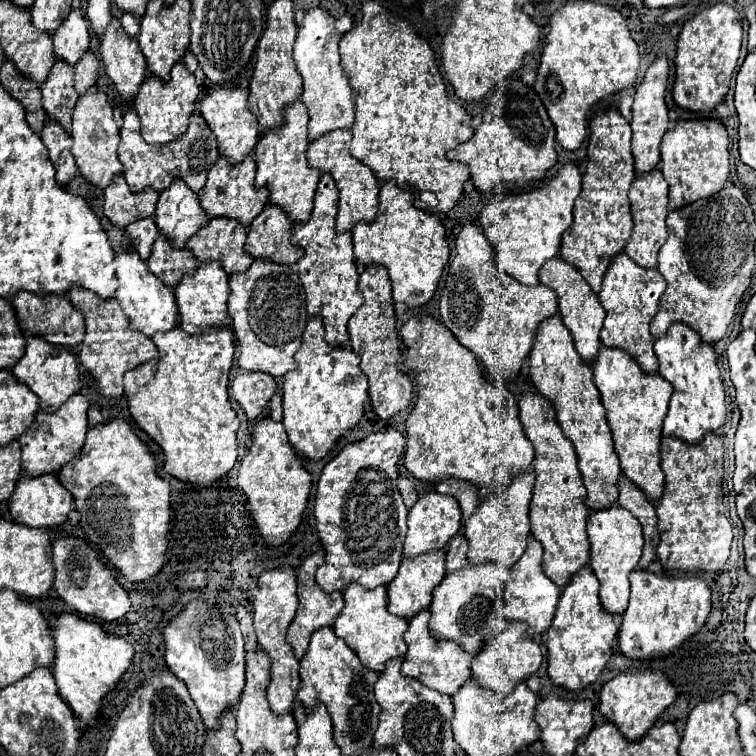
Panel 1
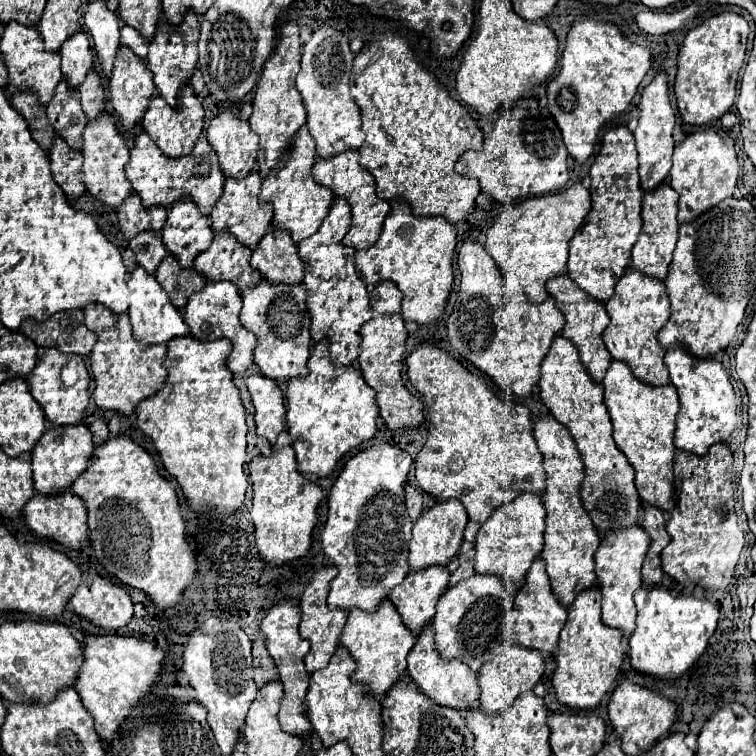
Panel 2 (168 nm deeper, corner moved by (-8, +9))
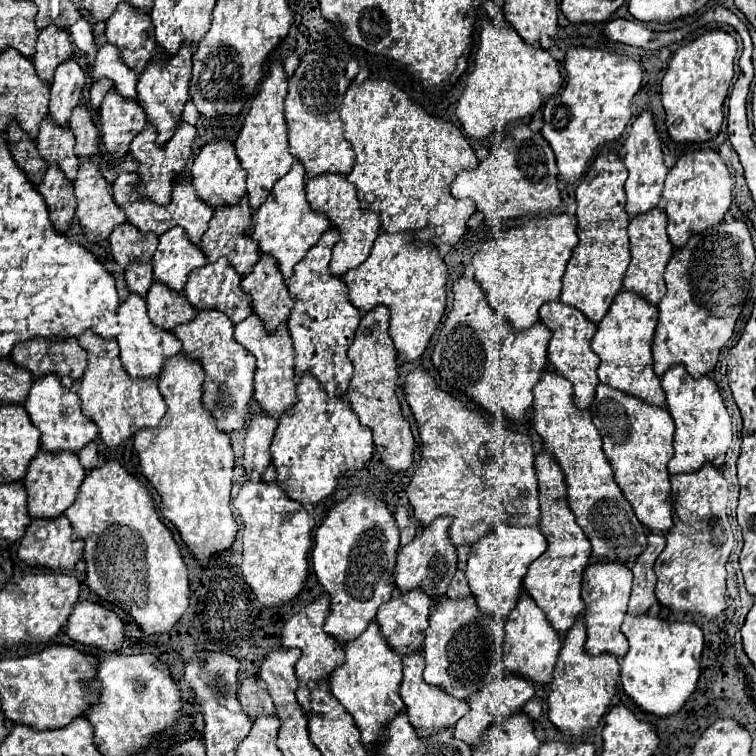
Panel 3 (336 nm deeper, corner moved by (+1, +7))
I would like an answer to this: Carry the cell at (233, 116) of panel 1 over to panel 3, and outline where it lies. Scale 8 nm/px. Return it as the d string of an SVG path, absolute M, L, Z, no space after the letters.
M215 139L215 141L205 143L193 161L191 173L193 173L195 191L197 191L199 199L207 201L207 205L211 205L213 209L221 207L221 205L235 205L235 201L239 201L245 195L247 171L239 165L235 147L229 139L223 139L223 141Z

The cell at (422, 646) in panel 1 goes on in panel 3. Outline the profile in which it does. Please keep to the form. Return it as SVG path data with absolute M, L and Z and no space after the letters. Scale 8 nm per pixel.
M415 651L415 653L403 657L401 699L407 707L407 715L409 715L411 725L419 731L419 737L427 737L427 735L437 733L439 729L453 727L469 711L467 701L459 701L457 697L451 697L449 693L443 693L443 689L435 689L435 685L427 685L423 681L423 653L421 651Z

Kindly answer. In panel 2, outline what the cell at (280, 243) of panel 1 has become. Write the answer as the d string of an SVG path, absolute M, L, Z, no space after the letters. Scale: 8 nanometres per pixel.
M270 229L254 249L250 265L270 283L296 285L302 283L304 277L304 263L300 261L298 249L292 245L292 237L286 231Z

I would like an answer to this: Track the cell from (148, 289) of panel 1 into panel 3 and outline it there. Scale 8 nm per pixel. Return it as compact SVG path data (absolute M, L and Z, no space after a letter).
M129 293L129 297L119 305L117 317L121 321L121 333L117 337L121 347L121 361L131 377L157 377L161 373L163 361L181 351L179 339L173 331L159 329L153 321L149 321L145 299L139 293Z

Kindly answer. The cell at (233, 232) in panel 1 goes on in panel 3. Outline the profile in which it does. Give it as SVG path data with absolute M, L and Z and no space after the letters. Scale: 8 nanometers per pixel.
M221 257L215 263L193 269L187 277L183 293L189 299L189 303L195 305L197 309L219 309L225 315L229 315L233 323L239 323L251 313L251 297L241 289L239 283L241 283L241 275L235 271L233 265L229 265L225 257Z

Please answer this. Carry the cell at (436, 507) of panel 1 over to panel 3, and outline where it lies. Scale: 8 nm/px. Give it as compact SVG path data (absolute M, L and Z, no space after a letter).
M449 515L437 517L433 523L421 527L421 531L415 535L415 539L411 543L403 545L397 551L395 585L401 593L411 591L415 587L421 587L431 597L445 595L447 585L457 571L457 549L449 537L449 525L451 523L453 523L453 517L449 517Z

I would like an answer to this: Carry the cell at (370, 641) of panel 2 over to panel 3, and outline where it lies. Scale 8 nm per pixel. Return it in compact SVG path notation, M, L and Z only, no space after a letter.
M375 621L369 623L359 639L351 639L349 643L345 643L343 649L345 663L335 667L335 671L329 675L331 691L339 699L339 703L353 715L363 743L371 747L377 739L377 731L385 725L385 721L391 721L405 707L399 695L399 685L403 677L401 655L393 647L389 647Z

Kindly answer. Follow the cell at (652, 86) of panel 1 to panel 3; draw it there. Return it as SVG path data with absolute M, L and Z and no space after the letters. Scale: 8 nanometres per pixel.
M643 109L637 115L637 119L633 121L633 125L627 133L627 139L625 139L625 151L627 151L625 165L629 171L629 179L625 183L627 213L639 215L639 213L653 209L659 203L663 181L667 175L667 167L665 167L665 159L663 159L663 151L661 151L661 141L659 141L657 127L655 127L655 115L651 113L651 109Z

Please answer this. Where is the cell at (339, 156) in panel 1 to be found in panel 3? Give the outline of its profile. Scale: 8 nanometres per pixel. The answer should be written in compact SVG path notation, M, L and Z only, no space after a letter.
M321 173L319 177L307 179L305 193L307 193L309 205L315 211L323 211L341 233L339 243L333 247L333 259L331 259L331 265L329 265L331 273L333 275L343 275L349 269L361 265L365 261L365 257L371 253L373 241L379 235L379 227L381 227L379 213L361 209L359 199L357 199L357 189L355 189L355 185L351 185L347 181L347 175L343 175L343 173L329 173L329 175Z

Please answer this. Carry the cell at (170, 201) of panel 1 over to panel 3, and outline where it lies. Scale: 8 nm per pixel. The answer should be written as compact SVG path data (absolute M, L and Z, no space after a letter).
M175 227L159 237L159 247L153 255L153 273L155 279L165 283L169 289L181 291L187 281L187 273L205 263L207 257L201 247L191 245L191 241L187 241L187 233Z

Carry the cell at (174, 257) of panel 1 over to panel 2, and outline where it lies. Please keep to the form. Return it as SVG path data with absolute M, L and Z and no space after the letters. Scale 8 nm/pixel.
M172 255L164 257L154 275L176 309L184 309L188 297L204 287L204 277L194 269L182 269Z

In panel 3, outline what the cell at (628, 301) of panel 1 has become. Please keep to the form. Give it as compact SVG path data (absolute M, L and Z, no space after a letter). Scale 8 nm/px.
M621 289L607 315L599 321L597 333L591 341L591 349L601 357L601 365L597 369L599 381L611 385L613 389L619 389L623 393L635 395L651 405L665 405L665 393L661 389L659 377L653 371L653 359L651 359L651 341L657 327L657 307L645 301L641 295Z

